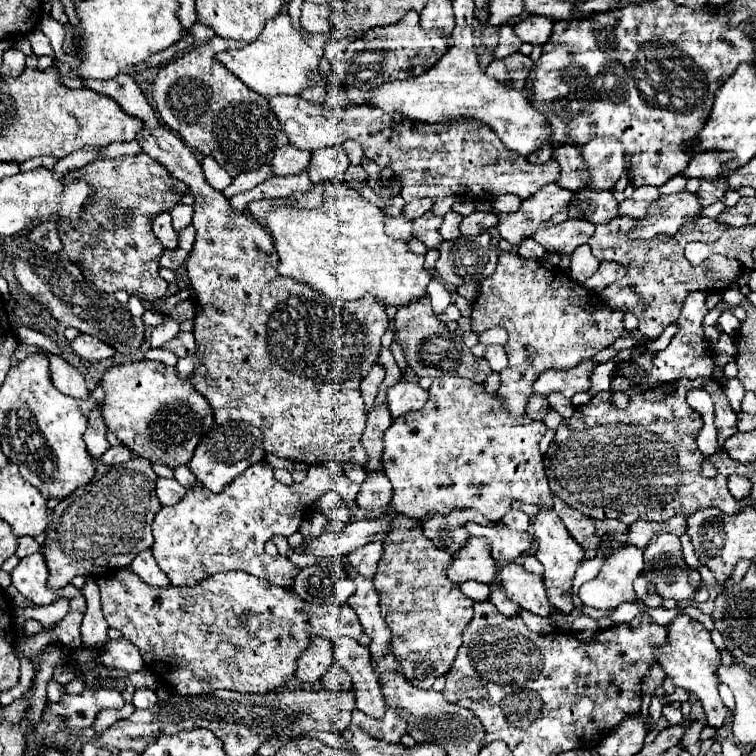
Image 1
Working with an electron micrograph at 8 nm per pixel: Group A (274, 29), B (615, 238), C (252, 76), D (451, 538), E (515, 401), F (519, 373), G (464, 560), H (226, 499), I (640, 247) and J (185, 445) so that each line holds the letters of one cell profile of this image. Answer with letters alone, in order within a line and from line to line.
A C
B I
D
E F
G
H
J

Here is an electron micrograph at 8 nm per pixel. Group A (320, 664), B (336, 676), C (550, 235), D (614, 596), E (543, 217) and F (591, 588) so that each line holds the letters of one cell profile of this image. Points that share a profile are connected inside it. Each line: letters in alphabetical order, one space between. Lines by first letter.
A
B
C
D F
E

